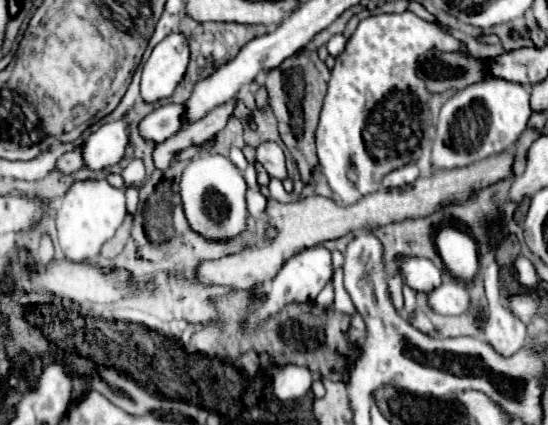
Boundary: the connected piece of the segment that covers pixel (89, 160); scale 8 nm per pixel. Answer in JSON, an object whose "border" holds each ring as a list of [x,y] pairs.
{"border":[[[124,114],[120,120],[100,126],[86,142],[84,142],[84,164],[92,170],[102,170],[106,166],[116,164],[130,142],[130,118]]]}

